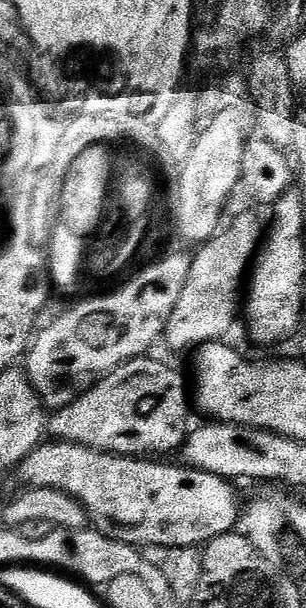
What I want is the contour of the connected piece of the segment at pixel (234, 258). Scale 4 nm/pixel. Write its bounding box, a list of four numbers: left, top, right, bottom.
[165,211,263,351]

